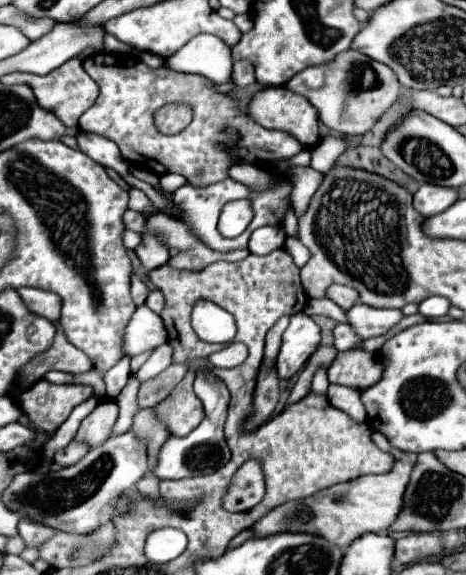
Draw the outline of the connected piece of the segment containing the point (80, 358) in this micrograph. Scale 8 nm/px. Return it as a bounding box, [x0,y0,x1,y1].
[17,322,93,389]

